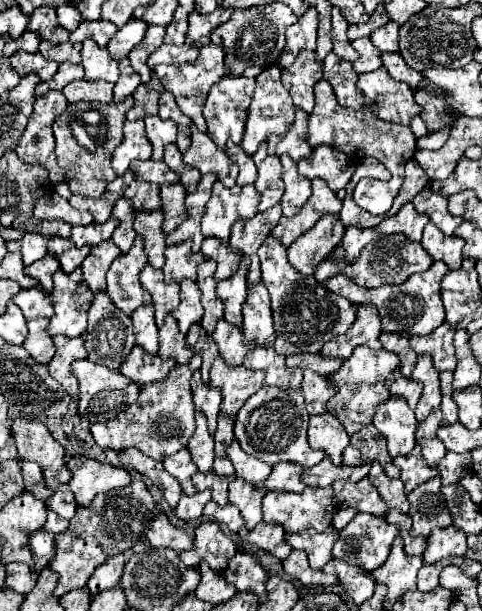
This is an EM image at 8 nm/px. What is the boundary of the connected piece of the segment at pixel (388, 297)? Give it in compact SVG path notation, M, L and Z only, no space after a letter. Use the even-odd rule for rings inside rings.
M435 261L427 271L415 273L401 285L381 285L375 289L365 289L357 285L353 279L345 275L335 275L325 281L327 289L333 293L353 299L359 305L373 305L379 309L381 317L381 331L383 333L397 333L397 335L427 335L433 329L437 329L445 321L445 309L441 303L441 279L447 273L447 265L441 261Z

